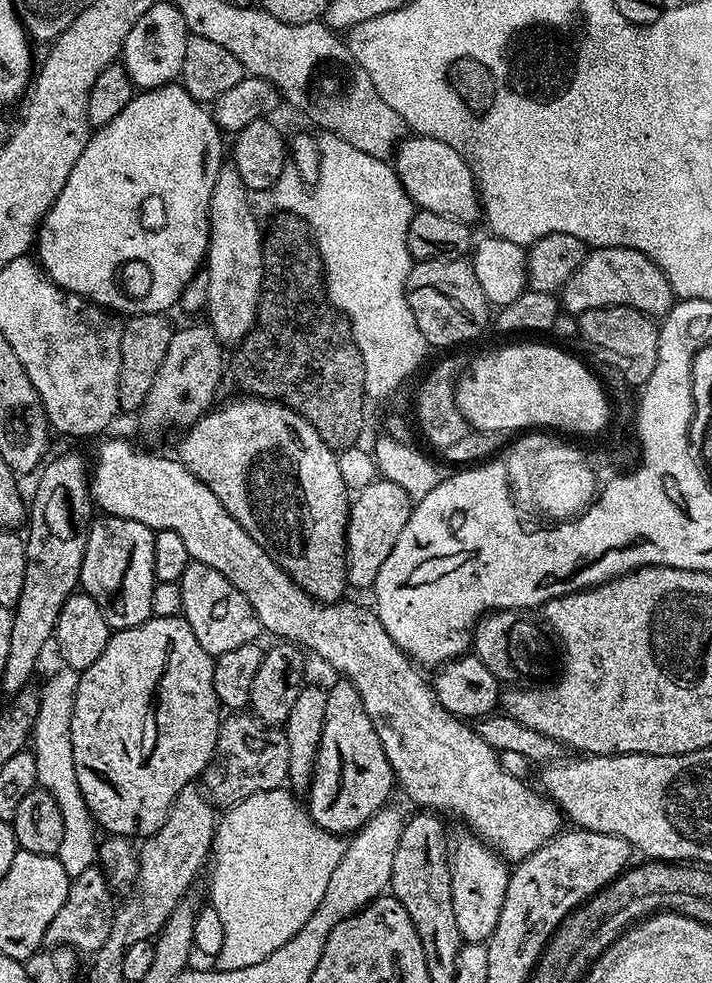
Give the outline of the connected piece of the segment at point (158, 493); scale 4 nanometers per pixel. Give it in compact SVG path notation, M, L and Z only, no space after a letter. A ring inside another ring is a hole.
M104 440L96 448L96 465L90 468L90 487L95 507L101 513L130 518L142 522L153 530L174 530L182 537L189 557L197 564L210 566L218 570L226 582L230 582L250 602L265 633L273 632L276 638L284 642L299 642L305 649L309 648L316 656L321 656L343 679L351 682L374 722L378 742L386 750L386 758L392 767L395 783L421 809L431 810L437 814L460 816L467 831L478 840L483 840L488 847L500 853L508 862L525 860L534 850L542 847L547 840L553 840L561 831L562 813L547 795L535 792L525 781L506 774L502 770L499 755L475 730L471 723L461 717L447 712L432 693L432 685L419 667L414 666L408 655L386 634L386 626L376 617L371 607L363 608L360 604L351 604L348 598L339 602L315 600L299 588L289 576L234 522L234 518L214 498L214 490L206 486L186 467L182 461L168 456L155 456L152 452L136 452L128 440Z

